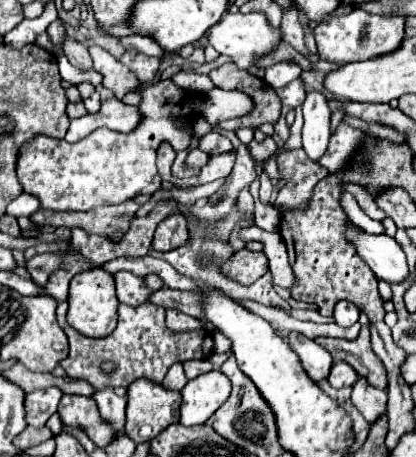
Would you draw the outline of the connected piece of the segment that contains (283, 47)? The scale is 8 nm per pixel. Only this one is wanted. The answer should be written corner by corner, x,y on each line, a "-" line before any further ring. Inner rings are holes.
280,43
280,45
276,45
276,49
274,49
274,53
268,53
266,57
262,57
260,61
258,61
258,67
270,67
270,65
274,65
274,63
282,63
282,61
292,61
292,63
296,63
296,65
300,65
304,71
310,71
312,69
312,63
302,55
302,53
298,53
294,47
290,47
288,43

